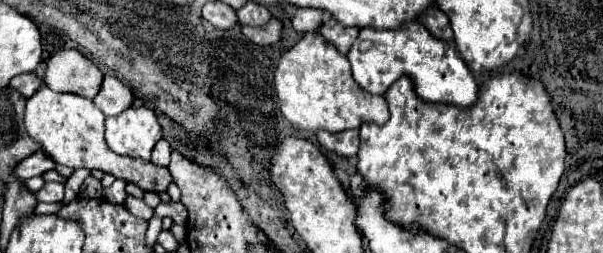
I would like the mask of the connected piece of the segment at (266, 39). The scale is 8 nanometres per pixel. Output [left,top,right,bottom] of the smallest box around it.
[241,18,281,46]

